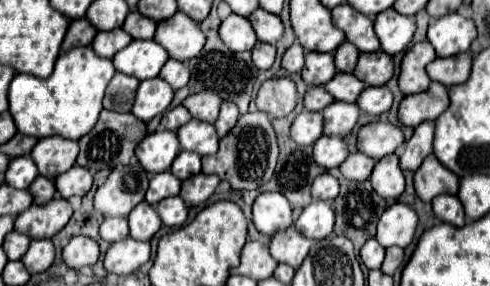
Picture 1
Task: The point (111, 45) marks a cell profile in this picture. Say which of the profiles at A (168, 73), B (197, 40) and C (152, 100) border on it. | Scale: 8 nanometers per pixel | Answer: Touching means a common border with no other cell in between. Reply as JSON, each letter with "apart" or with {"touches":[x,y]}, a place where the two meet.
{"A":"apart","B":"apart","C":"apart"}

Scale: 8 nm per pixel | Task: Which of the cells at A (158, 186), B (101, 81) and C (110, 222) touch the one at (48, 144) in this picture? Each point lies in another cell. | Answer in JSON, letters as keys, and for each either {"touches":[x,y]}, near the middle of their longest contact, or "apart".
{"A":"apart","B":{"touches":[59,135]},"C":"apart"}

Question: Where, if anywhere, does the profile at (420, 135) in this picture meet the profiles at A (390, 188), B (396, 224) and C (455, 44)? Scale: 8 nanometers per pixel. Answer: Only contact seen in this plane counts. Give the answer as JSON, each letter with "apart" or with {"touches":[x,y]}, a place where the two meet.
{"A":{"touches":[399,162]},"B":"apart","C":"apart"}

